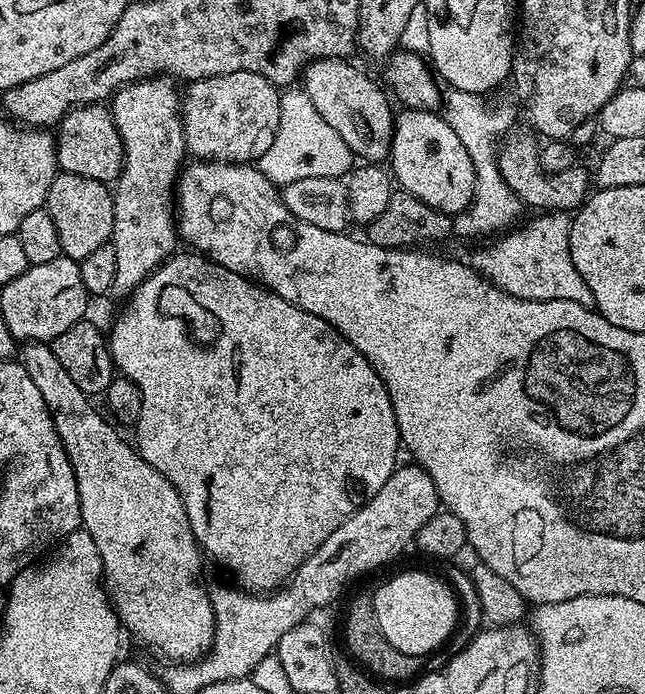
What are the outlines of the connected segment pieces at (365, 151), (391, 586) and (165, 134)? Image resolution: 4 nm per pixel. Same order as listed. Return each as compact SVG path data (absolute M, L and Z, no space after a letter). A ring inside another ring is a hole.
M343 57L313 60L305 65L302 73L302 90L318 114L341 135L353 155L362 155L365 161L371 163L381 163L391 153L394 111L390 108L387 93L384 94L374 81L350 63Z
M400 572L372 592L378 626L394 650L423 658L449 643L458 623L458 601L455 591L441 580L428 572Z
M163 74L133 80L126 87L119 88L110 100L112 120L124 144L124 166L120 179L115 181L112 198L114 230L110 242L118 258L111 290L113 297L131 296L151 272L177 251L174 189L185 163L186 149L182 96L172 84L175 83Z

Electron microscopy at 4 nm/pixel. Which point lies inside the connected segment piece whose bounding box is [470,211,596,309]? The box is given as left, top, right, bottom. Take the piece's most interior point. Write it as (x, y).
(533, 262)

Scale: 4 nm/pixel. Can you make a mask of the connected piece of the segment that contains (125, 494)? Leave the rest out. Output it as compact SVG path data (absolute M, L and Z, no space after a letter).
M25 343L19 349L18 362L42 394L42 402L46 402L46 410L50 410L54 430L58 430L58 438L74 470L80 499L80 523L90 538L94 538L94 546L98 546L104 567L104 587L123 631L141 640L146 647L153 648L158 655L165 656L168 662L199 660L212 647L216 633L216 611L212 608L209 589L199 584L202 549L190 530L178 490L165 476L158 474L150 462L143 460L129 441L128 445L120 437L121 429L106 418L101 409L100 413L92 405L95 404L93 397L84 392L82 386L76 385L70 374L66 374L62 362L54 358L54 350L47 343Z

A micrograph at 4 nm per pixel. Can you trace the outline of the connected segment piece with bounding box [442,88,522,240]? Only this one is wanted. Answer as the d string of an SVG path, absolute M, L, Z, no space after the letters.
M457 88L451 89L443 97L442 115L444 121L458 134L462 146L466 146L466 154L470 154L470 162L474 162L474 198L465 212L452 216L452 236L461 236L464 240L472 240L475 236L488 236L491 232L503 233L517 223L522 202L510 186L506 186L506 178L498 170L496 153L498 151L498 136L496 131L500 124L496 116L484 105L485 97L478 92L463 92Z

